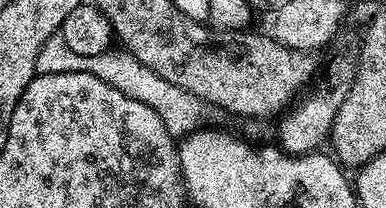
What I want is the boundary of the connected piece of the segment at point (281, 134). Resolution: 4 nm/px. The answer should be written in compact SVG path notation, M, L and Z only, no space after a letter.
M351 54L336 55L329 61L325 71L323 68L322 79L323 75L324 87L313 86L291 110L279 116L278 143L290 155L310 155L319 152L323 148L320 146L323 143L325 146L329 142L334 117L338 117L338 109L342 109L342 101L346 101L346 93L350 93L350 85L354 85L356 60Z

